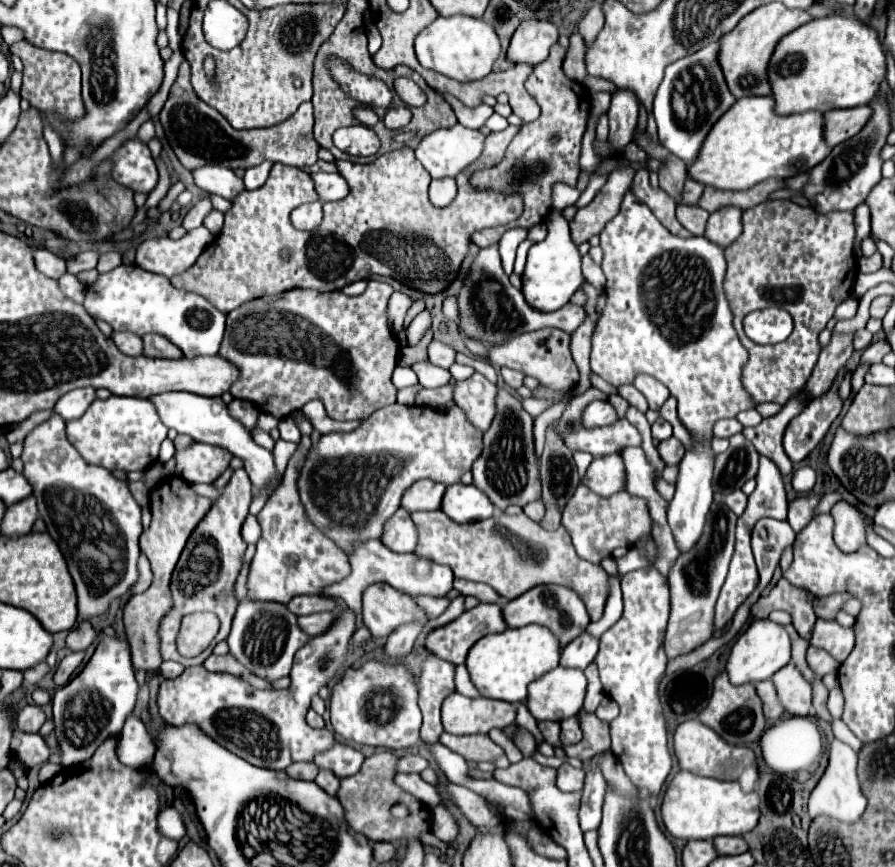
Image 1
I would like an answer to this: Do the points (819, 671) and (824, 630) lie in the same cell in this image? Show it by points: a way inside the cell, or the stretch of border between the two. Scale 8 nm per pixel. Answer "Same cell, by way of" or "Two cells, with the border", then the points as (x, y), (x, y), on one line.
Two cells, with the border (811, 643), (815, 647), (827, 650), (840, 663)

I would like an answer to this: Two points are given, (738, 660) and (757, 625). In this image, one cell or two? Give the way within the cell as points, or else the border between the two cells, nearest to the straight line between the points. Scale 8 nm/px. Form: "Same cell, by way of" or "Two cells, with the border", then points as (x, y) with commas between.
Same cell, by way of (749, 652)

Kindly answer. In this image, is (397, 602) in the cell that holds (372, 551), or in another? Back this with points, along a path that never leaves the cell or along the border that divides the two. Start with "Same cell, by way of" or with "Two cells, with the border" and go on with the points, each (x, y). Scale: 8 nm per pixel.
Two cells, with the border (364, 625), (362, 594), (369, 585), (376, 582), (387, 582), (390, 583), (390, 586), (401, 590), (415, 599)

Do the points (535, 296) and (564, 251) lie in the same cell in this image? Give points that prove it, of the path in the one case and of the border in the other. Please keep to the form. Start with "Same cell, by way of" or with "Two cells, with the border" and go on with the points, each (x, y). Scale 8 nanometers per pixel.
Same cell, by way of (555, 275)

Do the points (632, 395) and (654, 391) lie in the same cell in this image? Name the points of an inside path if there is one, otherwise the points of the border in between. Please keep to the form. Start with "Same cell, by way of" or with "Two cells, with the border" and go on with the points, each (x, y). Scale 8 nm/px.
Two cells, with the border (633, 384), (646, 397), (647, 405), (649, 406), (649, 408)

